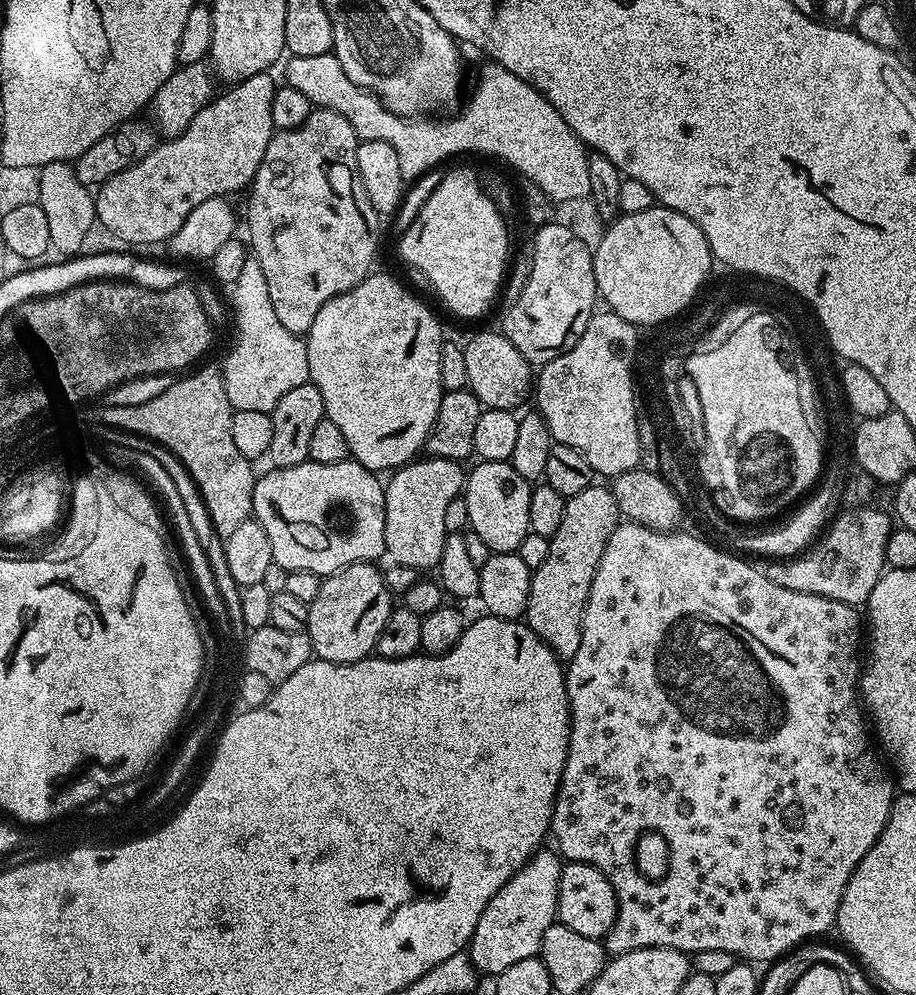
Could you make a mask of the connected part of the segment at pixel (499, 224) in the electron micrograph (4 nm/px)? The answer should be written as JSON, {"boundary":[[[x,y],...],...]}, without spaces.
{"boundary":[[[448,170],[413,224],[402,232],[400,256],[432,283],[433,290],[454,315],[476,320],[491,306],[504,280],[504,267],[508,264],[508,228],[504,224],[506,217],[490,202],[475,171]]]}

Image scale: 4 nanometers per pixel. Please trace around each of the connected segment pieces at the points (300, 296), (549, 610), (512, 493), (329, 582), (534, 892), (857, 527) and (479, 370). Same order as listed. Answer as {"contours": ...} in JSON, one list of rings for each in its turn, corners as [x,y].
{"contours":[[[[313,107],[306,122],[302,122],[302,126],[285,132],[277,131],[273,135],[270,146],[266,146],[266,154],[258,166],[256,176],[252,179],[250,191],[247,193],[247,196],[249,195],[248,236],[252,239],[252,242],[250,241],[251,255],[260,264],[262,274],[266,274],[266,290],[270,290],[270,303],[274,306],[274,314],[278,314],[278,322],[282,322],[286,330],[297,334],[307,334],[314,318],[318,315],[318,310],[322,310],[322,306],[330,302],[330,298],[358,286],[373,271],[372,259],[375,258],[376,247],[380,244],[381,217],[374,210],[374,206],[370,206],[370,198],[366,198],[366,190],[360,181],[356,165],[357,143],[356,131],[350,126],[350,122],[346,122],[346,118],[342,118],[342,114],[329,108]]],[[[593,486],[582,490],[582,494],[567,497],[562,523],[548,541],[550,554],[546,554],[542,566],[532,573],[526,623],[561,661],[570,661],[574,654],[578,654],[590,586],[594,582],[598,562],[602,562],[602,550],[606,550],[606,542],[621,520],[622,515],[611,487]]],[[[480,460],[477,468],[467,473],[464,482],[462,498],[466,502],[468,511],[468,528],[482,542],[486,542],[489,553],[493,552],[516,552],[519,549],[522,538],[526,538],[530,531],[530,494],[533,485],[514,466],[506,460]]],[[[375,563],[351,564],[340,572],[321,579],[318,598],[308,605],[307,634],[312,643],[312,651],[325,664],[353,664],[373,655],[378,634],[382,634],[382,626],[390,618],[394,607],[393,593],[388,591],[384,581],[384,573]]],[[[541,850],[535,852],[524,865],[517,870],[490,898],[486,910],[482,910],[482,918],[478,918],[478,926],[472,935],[472,942],[466,949],[466,955],[476,967],[477,973],[484,972],[489,978],[510,970],[514,962],[522,962],[522,958],[530,958],[539,953],[542,946],[542,934],[557,923],[556,907],[558,906],[558,882],[562,860],[555,851]]],[[[852,508],[849,512],[842,512],[831,521],[830,527],[823,533],[819,541],[820,548],[813,547],[792,559],[784,558],[779,562],[761,563],[760,572],[766,574],[766,578],[778,582],[778,586],[786,586],[795,592],[825,596],[853,606],[863,605],[886,571],[886,544],[888,536],[894,529],[894,520],[887,511],[879,512],[876,508]]],[[[484,330],[463,345],[468,388],[483,407],[515,411],[532,390],[534,370],[520,350],[501,331]]]]}

